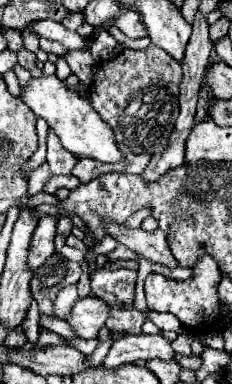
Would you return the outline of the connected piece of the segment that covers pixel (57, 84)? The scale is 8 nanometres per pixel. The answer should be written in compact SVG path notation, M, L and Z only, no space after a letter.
M42 76L42 78L30 78L26 86L22 86L20 98L28 108L48 122L48 126L56 132L62 146L74 154L76 158L94 158L100 162L118 162L122 160L122 152L116 146L114 134L108 128L108 124L98 116L98 112L90 106L86 98L82 98L78 92L70 90L64 82L60 82L56 76Z

